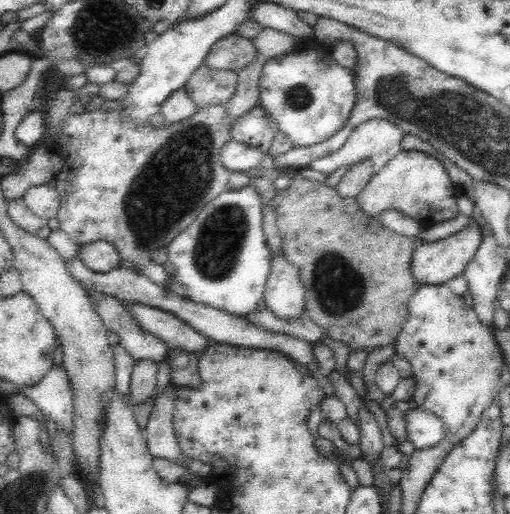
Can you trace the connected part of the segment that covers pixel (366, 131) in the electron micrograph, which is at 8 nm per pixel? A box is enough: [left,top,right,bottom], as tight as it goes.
[308,118,406,176]

